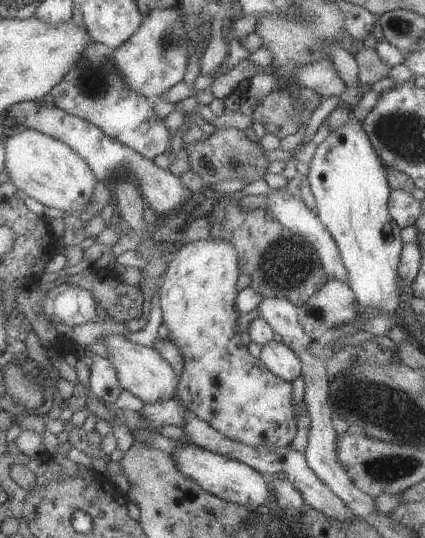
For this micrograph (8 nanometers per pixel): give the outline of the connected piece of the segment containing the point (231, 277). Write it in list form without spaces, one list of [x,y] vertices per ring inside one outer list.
[[[210,236],[203,241],[193,241],[180,247],[174,254],[170,255],[167,262],[163,282],[161,284],[159,305],[161,306],[162,323],[168,329],[167,339],[178,348],[180,356],[183,360],[183,369],[181,371],[179,381],[176,385],[176,399],[190,412],[193,412],[200,420],[209,424],[214,430],[217,430],[223,437],[229,438],[234,442],[245,444],[249,447],[285,447],[290,445],[290,441],[296,434],[296,416],[297,409],[292,406],[292,386],[291,382],[282,380],[279,376],[272,374],[264,363],[256,357],[252,357],[246,347],[240,343],[240,333],[236,327],[239,312],[235,307],[237,288],[235,284],[239,277],[238,259],[233,246],[226,241],[212,239]]]

